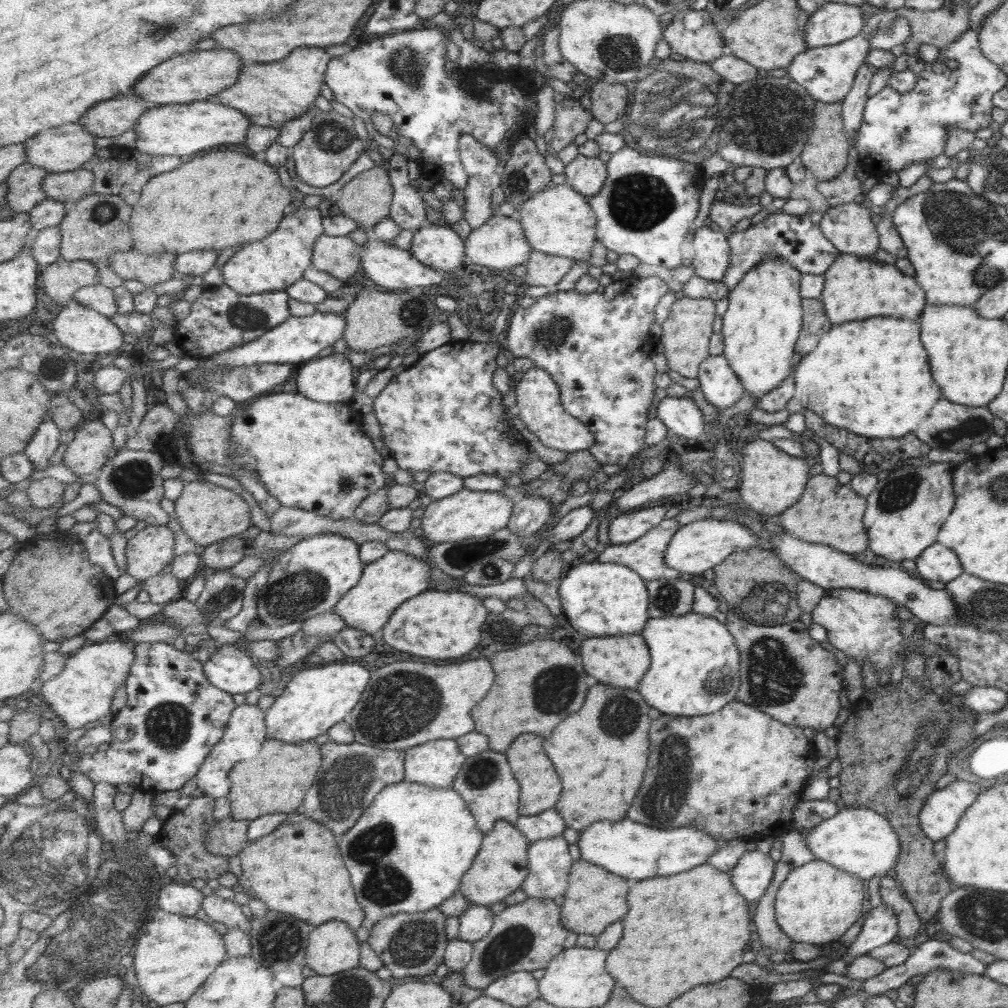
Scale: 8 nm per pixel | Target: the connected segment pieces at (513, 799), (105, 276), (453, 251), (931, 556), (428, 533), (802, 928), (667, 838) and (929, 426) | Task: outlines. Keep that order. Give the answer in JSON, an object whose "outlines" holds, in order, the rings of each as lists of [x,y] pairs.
{"outlines":[[[[490,750],[470,757],[453,787],[467,799],[468,806],[476,814],[476,819],[480,820],[480,829],[486,834],[495,830],[499,821],[506,820],[517,824],[523,817],[521,814],[523,785],[511,767],[511,760],[506,753]]],[[[95,193],[69,207],[64,223],[60,226],[63,236],[63,258],[68,261],[86,260],[100,268],[100,282],[116,289],[126,284],[114,271],[112,257],[117,252],[130,252],[135,248],[133,214],[135,208],[117,195]]],[[[445,223],[432,225],[416,232],[414,247],[411,250],[416,258],[428,267],[448,273],[460,272],[460,266],[467,256],[467,241]]],[[[939,542],[932,543],[924,549],[915,561],[914,573],[926,582],[938,580],[938,582],[947,583],[963,573],[956,553]]],[[[465,488],[448,498],[434,500],[421,517],[421,526],[429,543],[442,544],[470,538],[484,538],[509,526],[512,517],[515,516],[516,503],[517,500],[503,496],[498,491],[480,492]]],[[[814,859],[802,866],[793,868],[782,881],[775,896],[775,919],[780,930],[794,942],[806,942],[824,946],[827,943],[848,938],[847,930],[861,919],[864,910],[864,899],[868,897],[866,881],[845,870],[840,870],[820,859]]],[[[626,818],[624,822],[596,822],[592,828],[581,832],[578,845],[582,858],[635,883],[658,876],[672,877],[695,869],[706,863],[707,858],[716,852],[721,842],[722,840],[716,839],[714,835],[707,834],[707,831],[690,826],[660,830]]],[[[940,400],[940,402],[936,402],[936,406],[928,414],[928,418],[918,426],[918,434],[916,435],[931,449],[968,451],[972,444],[977,442],[986,443],[986,440],[995,434],[992,426],[993,417],[987,406],[968,408],[968,406],[948,402],[948,400]]]]}

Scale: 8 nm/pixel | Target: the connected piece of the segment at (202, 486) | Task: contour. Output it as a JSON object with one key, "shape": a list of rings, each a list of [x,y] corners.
{"shape":[[[205,481],[186,483],[182,496],[176,501],[176,518],[189,538],[204,547],[242,536],[250,526],[254,526],[250,504],[241,494]]]}

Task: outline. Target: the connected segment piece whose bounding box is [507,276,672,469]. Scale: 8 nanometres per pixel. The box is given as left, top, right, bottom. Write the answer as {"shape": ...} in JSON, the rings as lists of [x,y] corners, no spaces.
{"shape":[[[650,276],[649,278],[642,278],[639,282],[633,284],[622,284],[622,282],[614,280],[613,283],[606,287],[604,293],[594,292],[592,294],[584,294],[576,289],[569,291],[557,291],[553,289],[547,295],[538,298],[538,301],[531,307],[520,307],[511,318],[510,331],[507,337],[510,356],[512,358],[531,358],[535,362],[536,367],[548,370],[550,374],[559,383],[563,393],[563,402],[566,410],[570,414],[576,415],[577,419],[584,422],[585,425],[591,427],[592,432],[597,436],[597,443],[589,450],[592,454],[603,464],[617,464],[623,468],[630,468],[632,466],[632,458],[648,447],[647,436],[650,420],[650,410],[656,403],[656,362],[652,360],[652,350],[656,350],[658,340],[652,336],[652,324],[656,320],[656,308],[660,304],[660,300],[672,291],[670,286],[666,284],[662,278],[658,276]]]}

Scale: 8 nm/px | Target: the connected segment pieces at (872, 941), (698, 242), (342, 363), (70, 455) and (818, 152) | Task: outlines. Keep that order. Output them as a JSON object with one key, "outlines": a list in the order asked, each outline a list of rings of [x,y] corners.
{"outlines":[[[[886,904],[873,908],[865,919],[862,920],[860,934],[852,939],[853,943],[847,947],[841,959],[844,963],[850,964],[856,958],[867,954],[872,949],[892,942],[892,939],[898,934],[899,931],[897,924],[897,916],[895,915],[893,908],[890,908]]],[[[708,226],[698,227],[690,243],[690,254],[695,275],[706,280],[722,281],[730,269],[730,248],[722,232],[714,232]]],[[[333,352],[300,365],[295,381],[298,391],[316,402],[347,402],[356,394],[356,378],[360,370],[352,366],[344,353]]],[[[101,418],[85,421],[68,444],[62,463],[79,477],[100,472],[114,448],[114,432]]],[[[815,101],[814,128],[805,142],[800,159],[818,181],[832,180],[845,169],[846,162],[848,162],[850,142],[844,132],[842,105],[842,102]]]]}

